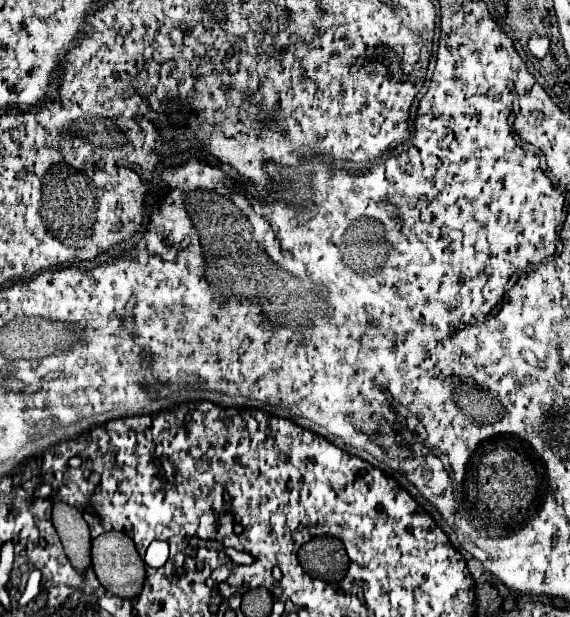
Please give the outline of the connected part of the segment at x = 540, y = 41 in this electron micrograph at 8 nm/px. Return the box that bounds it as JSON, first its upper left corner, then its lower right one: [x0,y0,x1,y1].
[528,36,550,60]

